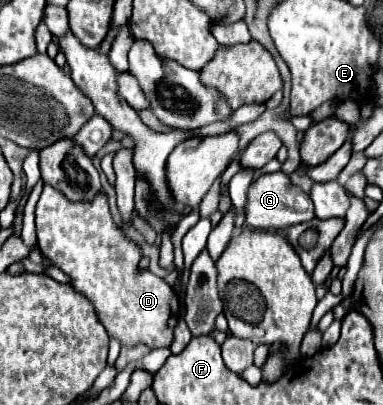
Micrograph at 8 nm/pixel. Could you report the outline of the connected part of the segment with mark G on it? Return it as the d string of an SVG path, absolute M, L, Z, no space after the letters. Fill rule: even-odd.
M283 171L261 175L257 181L251 183L247 191L247 205L245 205L245 223L255 229L287 229L291 225L311 221L315 217L311 209L311 199L305 191L291 185L289 175L285 179Z

